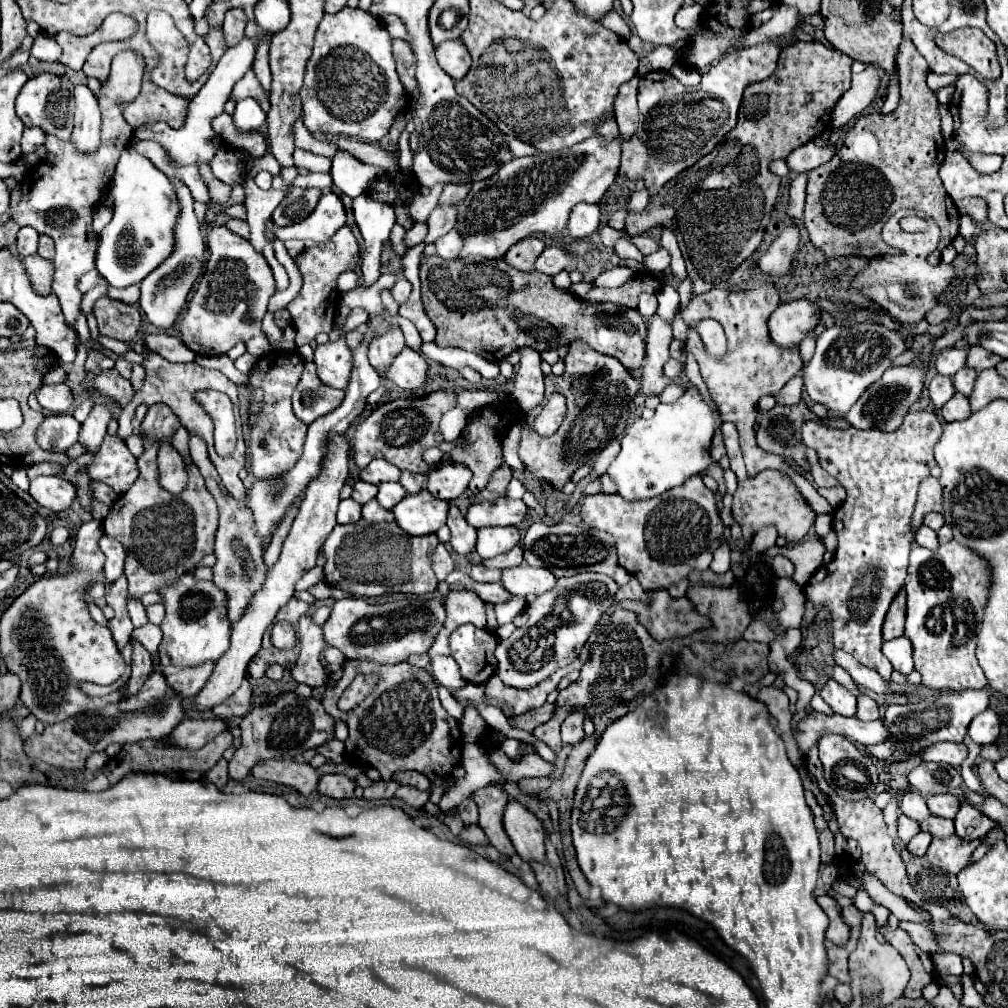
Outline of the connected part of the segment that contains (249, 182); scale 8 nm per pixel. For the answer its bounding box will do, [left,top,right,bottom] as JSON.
[244,177,288,253]

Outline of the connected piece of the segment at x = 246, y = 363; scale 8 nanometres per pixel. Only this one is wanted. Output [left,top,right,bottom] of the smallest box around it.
[234,353,258,375]

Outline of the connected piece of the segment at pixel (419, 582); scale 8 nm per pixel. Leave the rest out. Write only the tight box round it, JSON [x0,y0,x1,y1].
[322,519,438,597]

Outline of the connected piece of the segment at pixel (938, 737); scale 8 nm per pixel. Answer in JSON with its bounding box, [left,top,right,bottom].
[866,689,990,763]

